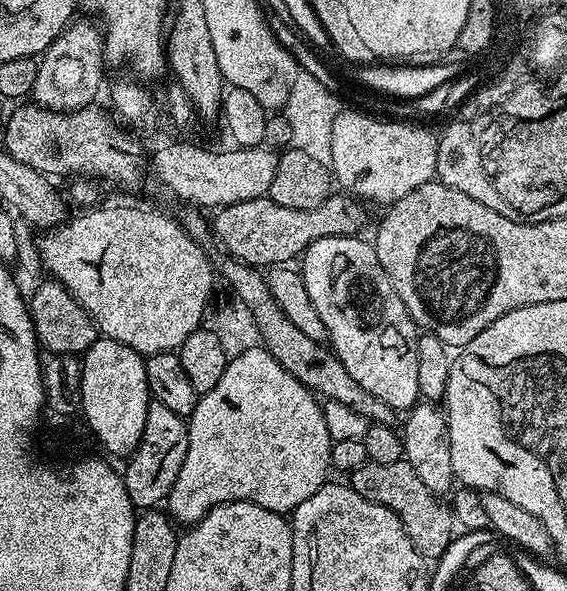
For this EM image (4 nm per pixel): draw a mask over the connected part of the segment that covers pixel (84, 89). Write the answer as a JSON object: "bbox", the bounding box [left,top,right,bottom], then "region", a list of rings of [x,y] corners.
{"bbox":[31,19,105,112],"region":[[[90,19],[75,20],[41,54],[36,85],[31,93],[33,102],[46,109],[70,112],[93,104],[102,85],[105,60],[105,34]]]}

